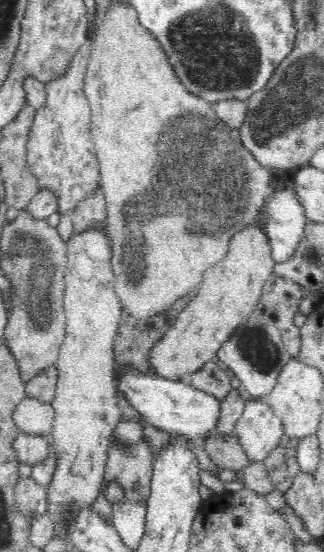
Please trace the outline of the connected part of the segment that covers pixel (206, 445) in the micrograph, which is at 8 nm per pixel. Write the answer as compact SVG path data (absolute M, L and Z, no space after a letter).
M218 430L211 432L209 436L201 438L201 448L215 466L228 466L233 470L241 470L249 464L243 448L232 432L223 433Z

